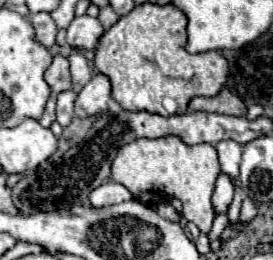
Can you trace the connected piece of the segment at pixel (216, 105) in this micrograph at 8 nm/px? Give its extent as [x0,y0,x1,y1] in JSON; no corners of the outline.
[189,89,247,117]

